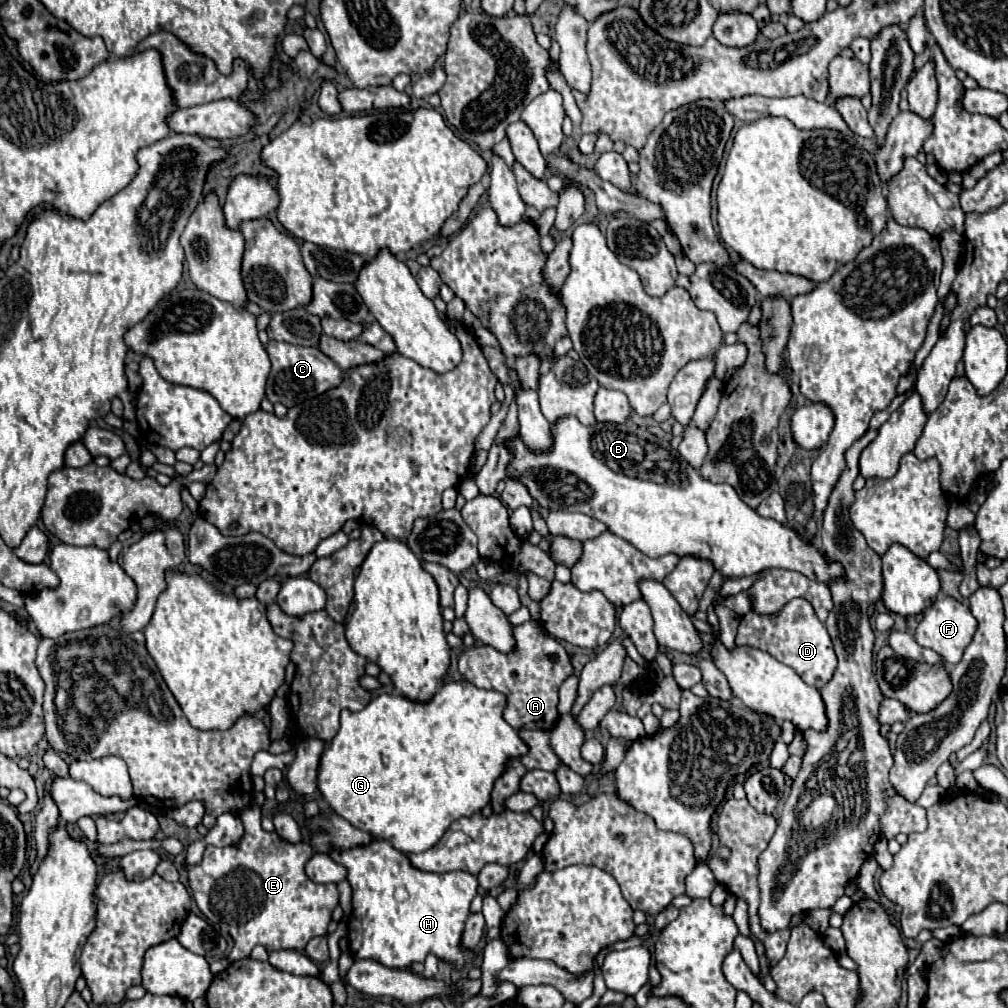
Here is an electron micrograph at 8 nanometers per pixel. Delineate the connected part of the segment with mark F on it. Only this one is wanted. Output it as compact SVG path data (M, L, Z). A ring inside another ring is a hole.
M939 597L927 611L925 611L925 617L921 619L919 627L917 627L917 633L915 633L915 639L921 647L927 647L927 649L933 649L937 651L945 663L949 665L957 665L961 659L963 659L963 649L971 643L971 637L975 635L979 625L975 625L975 617L971 615L969 607L955 601L953 597Z

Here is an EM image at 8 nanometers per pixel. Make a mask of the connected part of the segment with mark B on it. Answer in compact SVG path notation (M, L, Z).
M563 417L553 425L553 437L553 451L545 455L529 453L521 439L509 441L513 459L507 465L507 475L519 477L527 485L531 497L549 511L585 513L605 523L611 533L629 541L647 557L661 557L667 553L675 553L679 557L703 557L705 561L711 561L725 579L737 579L765 569L799 571L805 577L825 585L831 585L835 577L843 577L843 565L839 565L839 561L827 561L825 553L819 551L811 541L803 539L797 529L759 517L741 501L731 485L715 485L699 477L699 471L683 461L683 457L667 439L651 435L633 421L621 425L597 423L593 427L585 427L575 417Z

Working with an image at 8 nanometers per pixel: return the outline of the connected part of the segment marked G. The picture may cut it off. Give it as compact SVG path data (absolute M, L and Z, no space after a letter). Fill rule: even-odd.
M449 681L449 683L443 683L439 687L439 691L429 701L413 701L413 699L409 699L405 695L399 695L399 693L395 693L395 695L381 693L365 709L361 709L357 713L353 713L349 709L343 709L341 711L341 729L335 735L335 739L331 741L329 749L321 757L319 791L321 791L323 801L329 803L331 809L337 815L341 815L343 819L347 819L353 827L389 841L395 849L399 849L403 853L421 853L421 851L431 849L433 845L437 845L437 841L443 837L445 829L453 821L457 821L459 817L471 817L471 813L479 813L483 807L489 805L491 785L495 783L495 777L499 777L499 773L503 773L503 765L507 765L507 757L523 757L527 753L527 745L519 737L519 731L515 727L507 725L507 721L503 719L505 705L507 705L507 699L499 691L477 689L469 681Z

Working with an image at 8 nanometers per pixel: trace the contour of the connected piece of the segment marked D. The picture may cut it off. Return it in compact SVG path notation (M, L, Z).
M801 597L791 599L787 605L783 605L783 609L779 609L779 613L771 615L757 613L755 607L751 607L751 611L747 611L739 621L735 643L739 647L753 647L769 653L777 661L795 669L795 673L807 685L813 685L817 689L821 689L823 685L827 685L827 681L831 681L833 671L837 667L837 657L825 623L819 621L819 617L815 617L813 605Z

